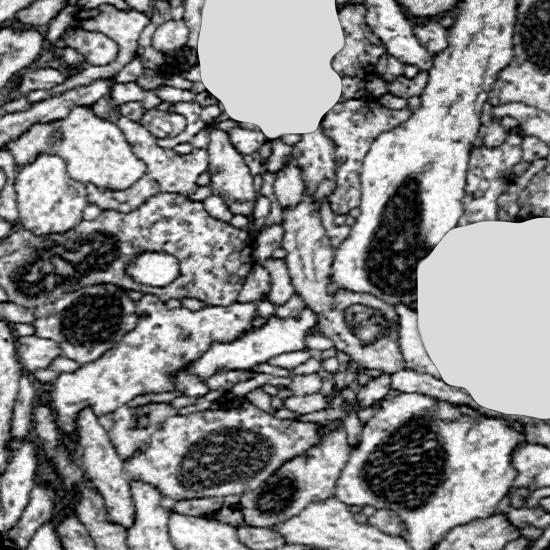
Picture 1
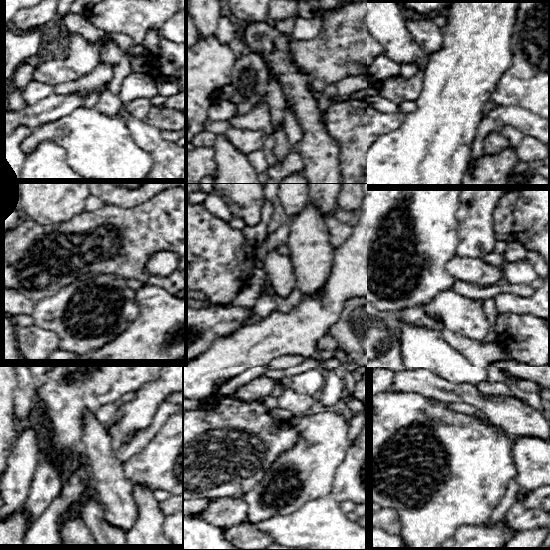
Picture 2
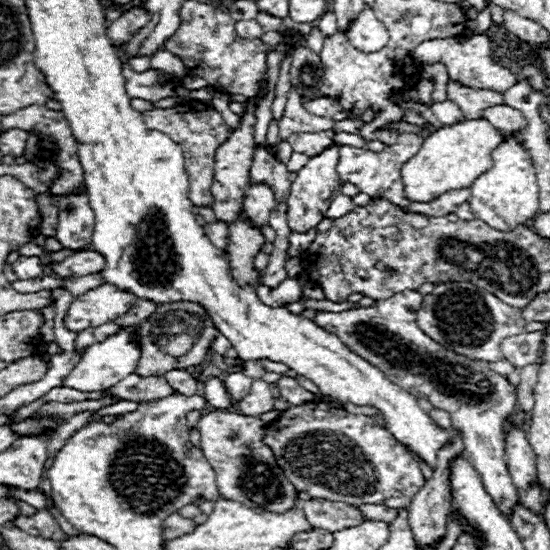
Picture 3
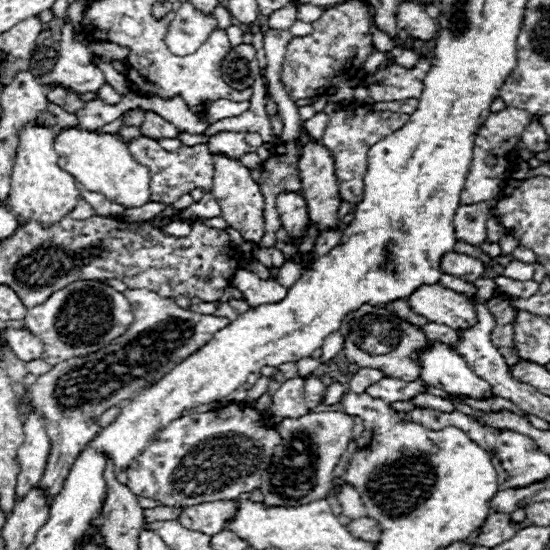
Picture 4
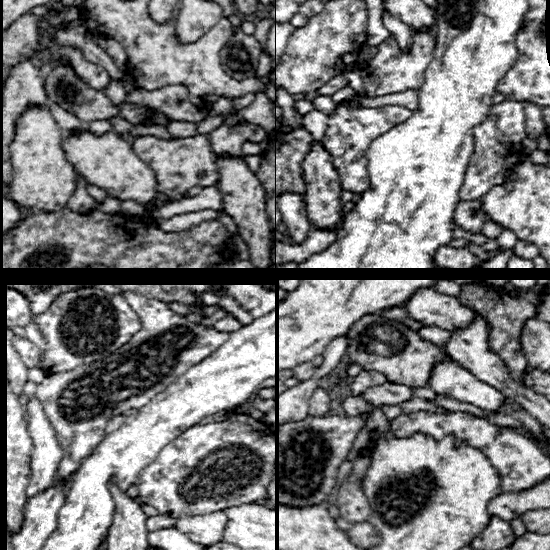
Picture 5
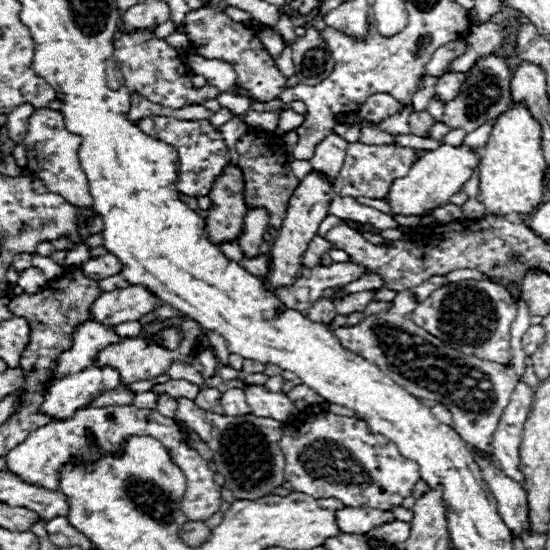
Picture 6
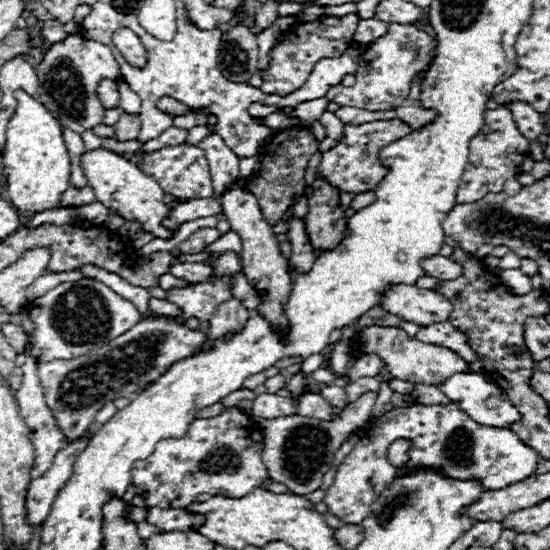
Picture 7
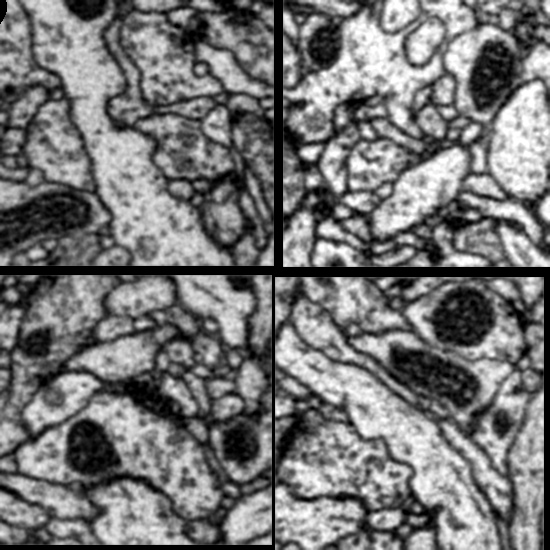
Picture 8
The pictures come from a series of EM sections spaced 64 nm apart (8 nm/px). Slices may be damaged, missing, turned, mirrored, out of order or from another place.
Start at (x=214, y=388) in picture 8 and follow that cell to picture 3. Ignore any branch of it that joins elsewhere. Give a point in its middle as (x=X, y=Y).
(x=118, y=482)

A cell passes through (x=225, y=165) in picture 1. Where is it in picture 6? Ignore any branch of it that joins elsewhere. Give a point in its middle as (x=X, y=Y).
(x=308, y=206)

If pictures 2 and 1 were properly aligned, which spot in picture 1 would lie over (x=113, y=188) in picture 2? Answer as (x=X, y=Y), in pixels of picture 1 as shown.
(x=108, y=196)

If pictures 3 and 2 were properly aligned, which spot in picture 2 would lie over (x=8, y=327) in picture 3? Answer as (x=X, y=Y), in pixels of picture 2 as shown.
(x=539, y=334)

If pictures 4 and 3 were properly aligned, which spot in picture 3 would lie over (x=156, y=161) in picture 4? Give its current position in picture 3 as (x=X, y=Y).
(x=393, y=161)

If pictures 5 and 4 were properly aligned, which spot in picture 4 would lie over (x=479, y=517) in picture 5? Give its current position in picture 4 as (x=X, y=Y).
(x=475, y=513)

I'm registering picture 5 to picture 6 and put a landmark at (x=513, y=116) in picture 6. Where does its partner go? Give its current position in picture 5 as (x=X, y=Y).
(x=38, y=109)

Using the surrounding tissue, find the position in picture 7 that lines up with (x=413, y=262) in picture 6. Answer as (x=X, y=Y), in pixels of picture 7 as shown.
(x=136, y=262)

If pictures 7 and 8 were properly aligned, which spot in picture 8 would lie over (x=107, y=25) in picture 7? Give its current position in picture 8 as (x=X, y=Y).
(x=450, y=16)

